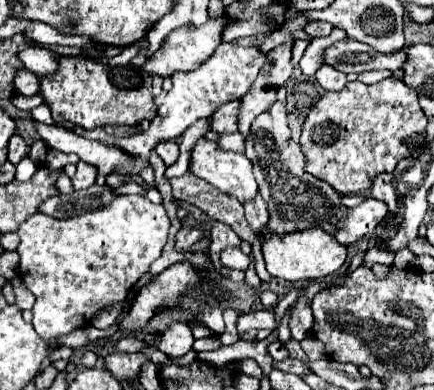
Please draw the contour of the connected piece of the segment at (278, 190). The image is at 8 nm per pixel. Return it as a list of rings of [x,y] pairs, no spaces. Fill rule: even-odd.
[[[275,101],[275,105],[271,105],[267,111],[255,117],[245,145],[247,145],[245,155],[255,165],[253,173],[259,183],[259,191],[269,205],[267,237],[273,233],[285,235],[301,229],[311,229],[311,227],[331,233],[333,231],[331,223],[339,221],[345,215],[347,207],[341,205],[341,197],[327,183],[315,179],[309,173],[303,173],[305,157],[301,153],[299,143],[291,141],[283,101]]]

